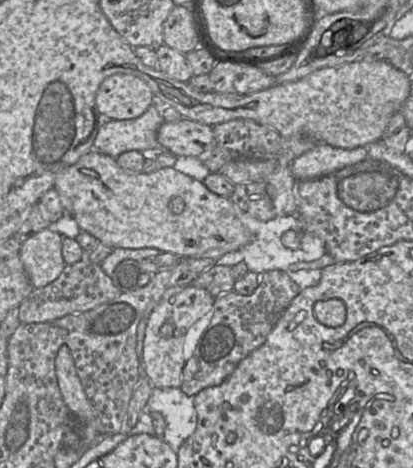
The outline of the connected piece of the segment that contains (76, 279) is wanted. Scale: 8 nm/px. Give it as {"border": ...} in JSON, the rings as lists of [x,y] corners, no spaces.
{"border":[[[84,257],[74,264],[66,264],[59,277],[50,284],[34,288],[19,306],[19,321],[23,324],[50,322],[68,314],[91,310],[120,294],[121,291],[102,270],[101,265]]]}

